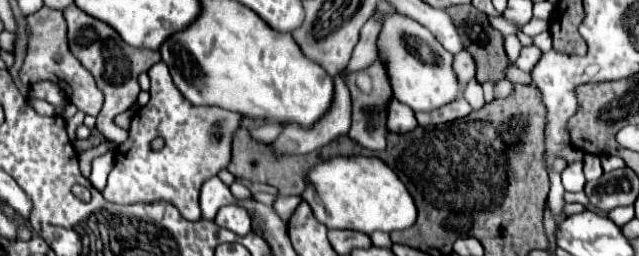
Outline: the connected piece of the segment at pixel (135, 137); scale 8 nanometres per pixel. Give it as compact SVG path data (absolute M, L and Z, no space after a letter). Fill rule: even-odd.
M164 62L154 64L148 70L150 76L150 102L138 108L130 126L130 140L118 148L114 168L108 176L108 184L102 196L114 204L136 204L136 202L172 202L180 214L190 220L202 220L198 194L206 178L216 176L230 162L230 142L238 128L240 114L220 110L216 106L192 106L180 90L174 86L168 66ZM162 136L166 146L160 152L150 150L150 142Z

